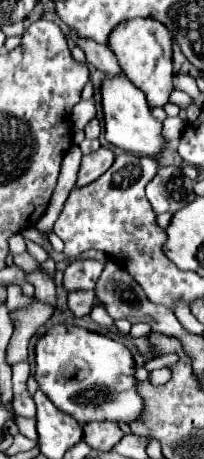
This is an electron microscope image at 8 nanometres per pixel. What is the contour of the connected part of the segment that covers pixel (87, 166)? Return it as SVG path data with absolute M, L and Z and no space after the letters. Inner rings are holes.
M98 148L96 152L82 156L82 166L78 172L76 186L86 186L92 180L100 178L112 166L112 162L114 162L114 152L108 148Z

